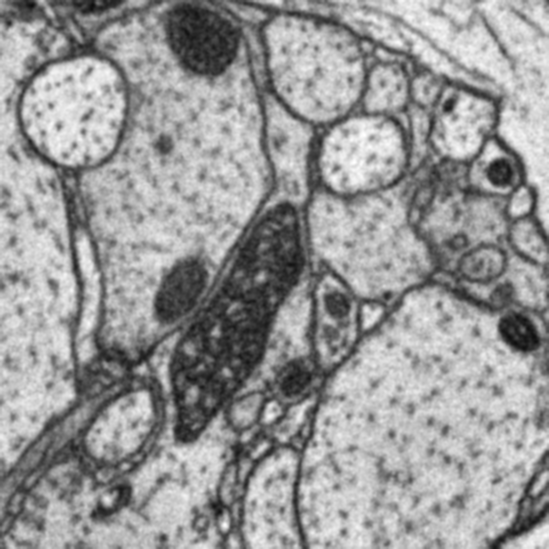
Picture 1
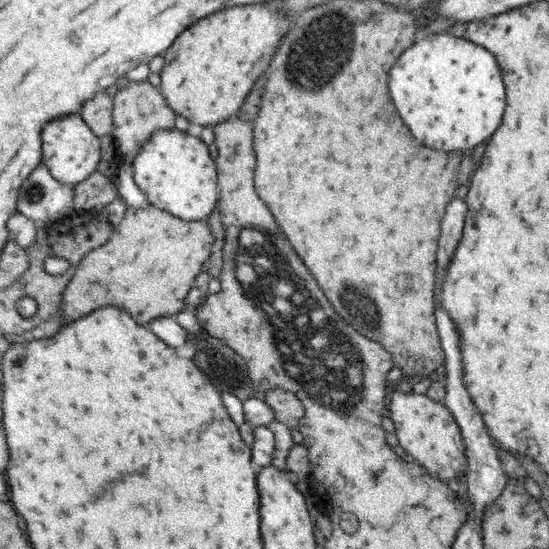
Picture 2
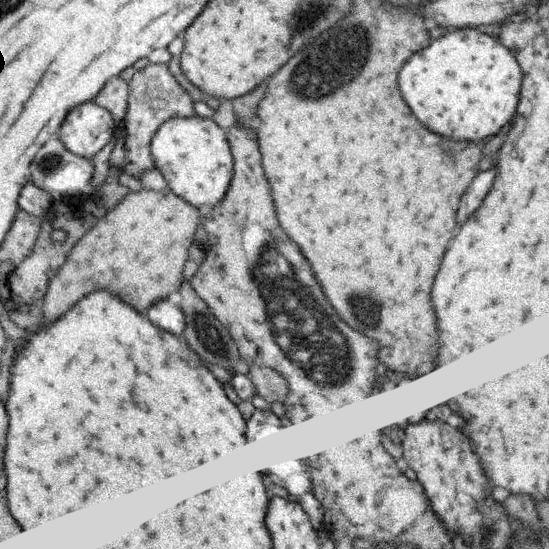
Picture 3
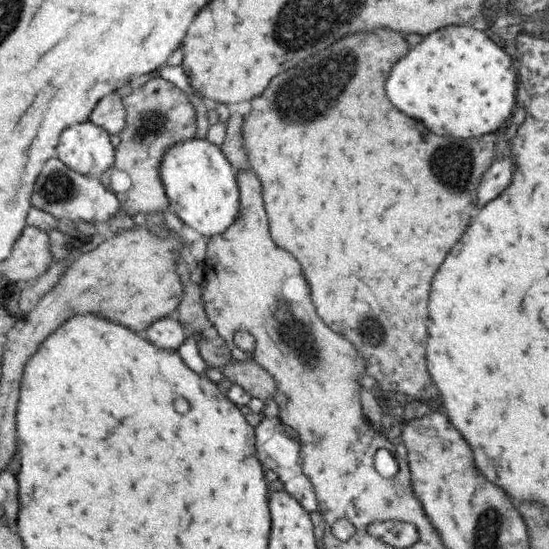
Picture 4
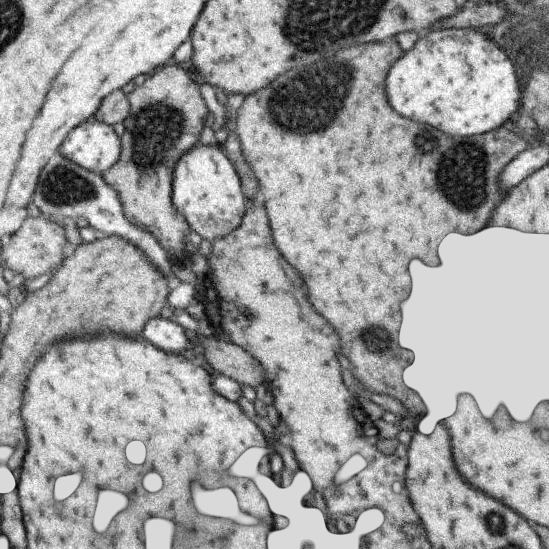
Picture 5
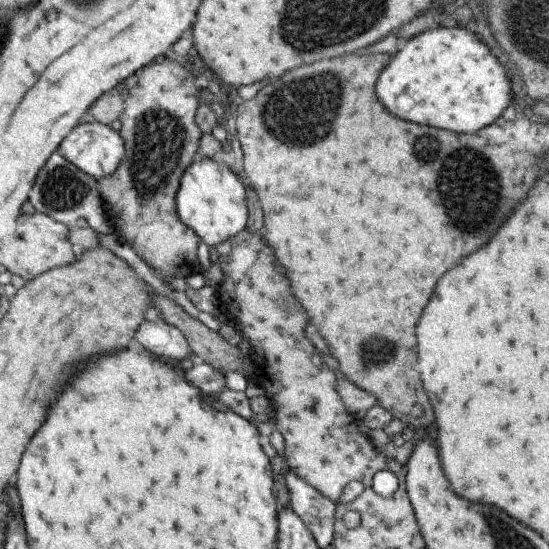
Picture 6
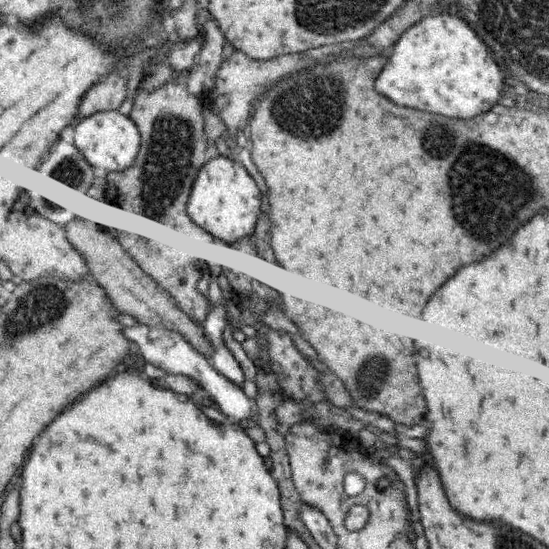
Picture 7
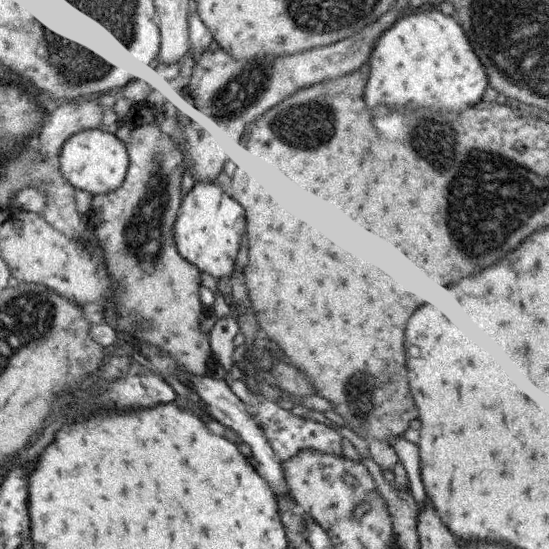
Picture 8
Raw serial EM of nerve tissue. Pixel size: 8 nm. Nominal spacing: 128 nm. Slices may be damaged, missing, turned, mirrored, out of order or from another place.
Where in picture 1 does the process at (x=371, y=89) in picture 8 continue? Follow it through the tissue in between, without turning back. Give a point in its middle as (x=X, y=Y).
(x=72, y=110)

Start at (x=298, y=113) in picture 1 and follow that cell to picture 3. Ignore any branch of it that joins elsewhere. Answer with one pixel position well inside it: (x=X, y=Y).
(x=246, y=36)

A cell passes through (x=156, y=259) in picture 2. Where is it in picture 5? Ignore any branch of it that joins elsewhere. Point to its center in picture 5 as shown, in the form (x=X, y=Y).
(x=108, y=285)

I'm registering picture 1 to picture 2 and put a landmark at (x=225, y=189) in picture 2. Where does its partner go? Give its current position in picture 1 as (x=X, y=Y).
(x=307, y=183)

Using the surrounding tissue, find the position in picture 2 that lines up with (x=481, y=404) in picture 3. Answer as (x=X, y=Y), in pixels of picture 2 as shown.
(x=471, y=383)

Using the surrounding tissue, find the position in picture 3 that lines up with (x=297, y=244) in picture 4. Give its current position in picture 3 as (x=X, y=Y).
(x=296, y=230)

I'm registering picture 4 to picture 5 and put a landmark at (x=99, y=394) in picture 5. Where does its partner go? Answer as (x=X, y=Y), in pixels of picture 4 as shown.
(x=98, y=399)

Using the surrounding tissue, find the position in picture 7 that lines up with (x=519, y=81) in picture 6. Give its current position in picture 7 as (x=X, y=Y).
(x=529, y=75)

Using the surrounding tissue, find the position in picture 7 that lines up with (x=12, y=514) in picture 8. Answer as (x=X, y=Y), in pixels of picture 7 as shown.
(x=11, y=519)

